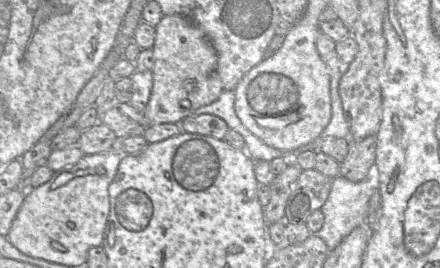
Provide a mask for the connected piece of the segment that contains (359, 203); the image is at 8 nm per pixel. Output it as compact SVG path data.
M376 166L372 167L372 175L361 182L351 182L341 175L332 180L330 194L321 207L324 224L316 233L326 243L329 251L334 250L356 227L367 224L369 200L375 190L379 190Z

